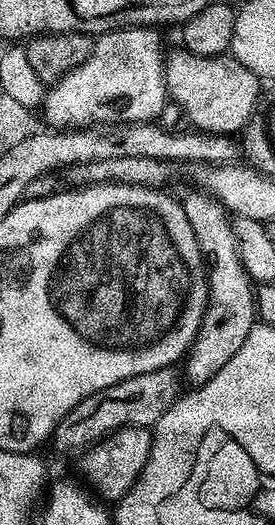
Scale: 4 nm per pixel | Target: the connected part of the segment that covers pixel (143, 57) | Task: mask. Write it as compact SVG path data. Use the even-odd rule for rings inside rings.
M132 27L104 33L94 38L89 59L69 71L46 90L41 112L55 131L83 131L88 127L118 125L132 121L155 121L163 106L168 104L167 80L163 77L165 52L159 46L154 28Z

